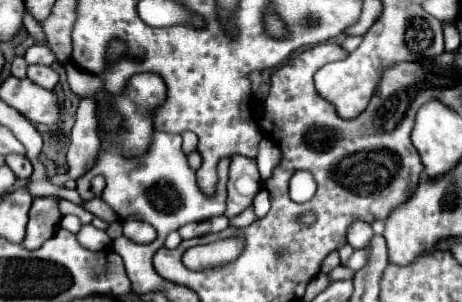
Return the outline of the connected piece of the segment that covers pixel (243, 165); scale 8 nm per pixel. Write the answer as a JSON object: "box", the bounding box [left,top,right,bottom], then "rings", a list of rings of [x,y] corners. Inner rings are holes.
{"box":[226,155,260,219],"rings":[[[234,155],[230,157],[228,173],[228,199],[226,199],[226,217],[232,219],[252,205],[254,195],[260,191],[260,175],[256,159]]]}

